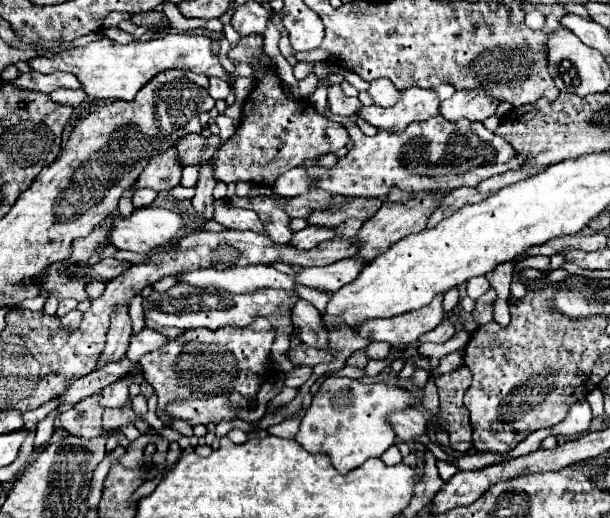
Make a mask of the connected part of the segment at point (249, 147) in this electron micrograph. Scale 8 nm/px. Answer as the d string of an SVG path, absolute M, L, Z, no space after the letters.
M249 34L239 40L239 44L233 44L229 50L229 60L233 64L245 62L255 70L255 88L247 96L243 104L243 118L237 132L221 144L221 148L215 152L213 164L213 178L217 182L253 182L259 186L273 186L277 176L283 172L301 166L303 160L317 158L327 152L335 152L349 142L347 130L327 120L325 116L317 114L311 102L305 98L297 100L291 98L277 74L275 68L269 68L265 64L257 64L255 58L263 56L263 36L261 34Z

